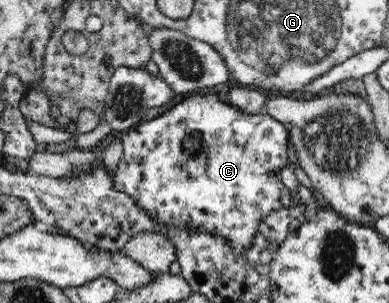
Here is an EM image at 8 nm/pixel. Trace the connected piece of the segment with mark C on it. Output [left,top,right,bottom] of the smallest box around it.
[113,93,294,255]

